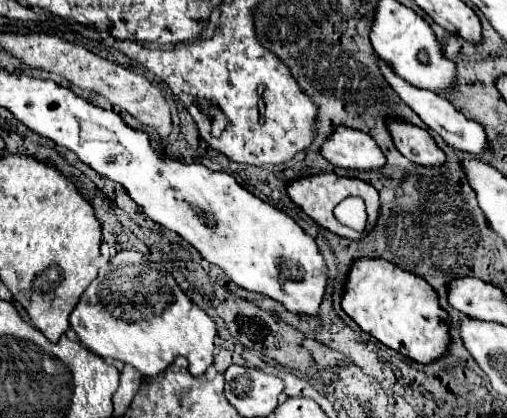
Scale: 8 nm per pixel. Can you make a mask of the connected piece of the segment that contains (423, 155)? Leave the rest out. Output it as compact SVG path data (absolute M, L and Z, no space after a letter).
M391 121L389 131L393 135L393 143L397 145L399 153L409 161L423 165L423 167L443 167L447 157L437 147L433 137L415 125L407 125L401 121Z

